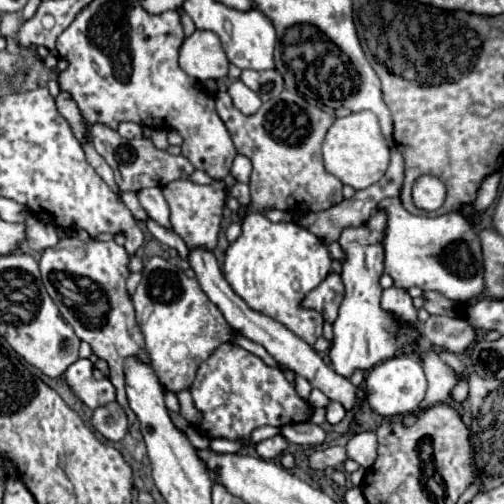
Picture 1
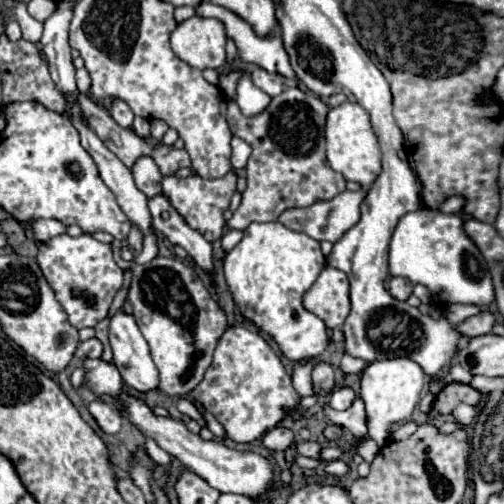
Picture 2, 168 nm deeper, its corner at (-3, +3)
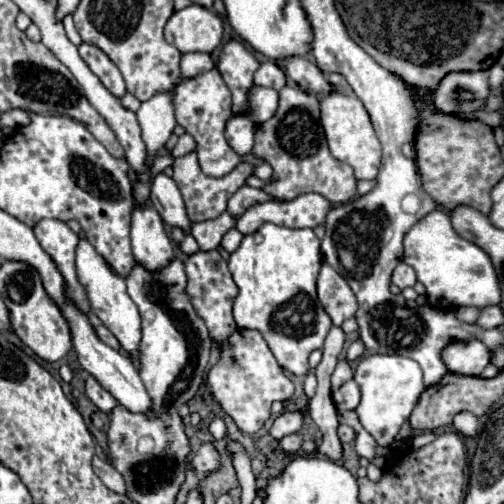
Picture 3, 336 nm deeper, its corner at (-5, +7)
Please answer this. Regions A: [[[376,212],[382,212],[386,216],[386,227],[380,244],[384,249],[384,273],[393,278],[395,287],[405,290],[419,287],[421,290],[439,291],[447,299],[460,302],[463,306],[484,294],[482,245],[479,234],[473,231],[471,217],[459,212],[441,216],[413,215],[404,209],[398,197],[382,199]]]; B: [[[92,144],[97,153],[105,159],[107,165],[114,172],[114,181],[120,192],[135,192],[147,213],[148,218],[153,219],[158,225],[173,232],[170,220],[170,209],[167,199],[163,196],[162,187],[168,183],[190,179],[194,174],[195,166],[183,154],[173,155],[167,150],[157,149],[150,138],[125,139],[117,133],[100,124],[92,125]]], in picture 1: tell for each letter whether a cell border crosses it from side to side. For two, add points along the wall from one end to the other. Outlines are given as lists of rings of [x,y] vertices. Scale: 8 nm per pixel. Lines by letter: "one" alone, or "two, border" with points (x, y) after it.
A: one
B: two, border (161, 188), (149, 186), (135, 193)

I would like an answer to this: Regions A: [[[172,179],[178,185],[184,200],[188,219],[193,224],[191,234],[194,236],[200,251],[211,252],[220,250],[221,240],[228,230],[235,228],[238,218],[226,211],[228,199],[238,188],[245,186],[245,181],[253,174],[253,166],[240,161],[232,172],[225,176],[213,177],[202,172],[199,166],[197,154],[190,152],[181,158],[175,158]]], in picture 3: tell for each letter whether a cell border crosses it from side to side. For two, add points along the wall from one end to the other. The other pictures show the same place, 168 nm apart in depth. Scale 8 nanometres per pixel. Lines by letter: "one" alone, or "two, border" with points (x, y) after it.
A: two, border (225, 211), (211, 219), (193, 223)

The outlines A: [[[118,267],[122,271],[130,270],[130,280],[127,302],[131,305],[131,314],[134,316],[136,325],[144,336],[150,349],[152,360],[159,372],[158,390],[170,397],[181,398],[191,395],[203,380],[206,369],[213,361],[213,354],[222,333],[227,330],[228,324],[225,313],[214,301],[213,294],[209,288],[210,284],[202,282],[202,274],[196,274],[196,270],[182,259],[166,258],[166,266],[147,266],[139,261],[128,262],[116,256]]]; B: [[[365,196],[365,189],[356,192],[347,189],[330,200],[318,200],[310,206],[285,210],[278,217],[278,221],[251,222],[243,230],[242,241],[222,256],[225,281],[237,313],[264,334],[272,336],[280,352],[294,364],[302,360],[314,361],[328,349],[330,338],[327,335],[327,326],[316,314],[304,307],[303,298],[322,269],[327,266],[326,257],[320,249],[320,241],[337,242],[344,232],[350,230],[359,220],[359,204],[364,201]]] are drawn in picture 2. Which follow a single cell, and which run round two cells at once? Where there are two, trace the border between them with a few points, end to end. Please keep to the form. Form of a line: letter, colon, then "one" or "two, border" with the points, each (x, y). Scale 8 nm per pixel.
A: one
B: two, border (277, 221), (290, 229), (302, 231), (319, 241)

